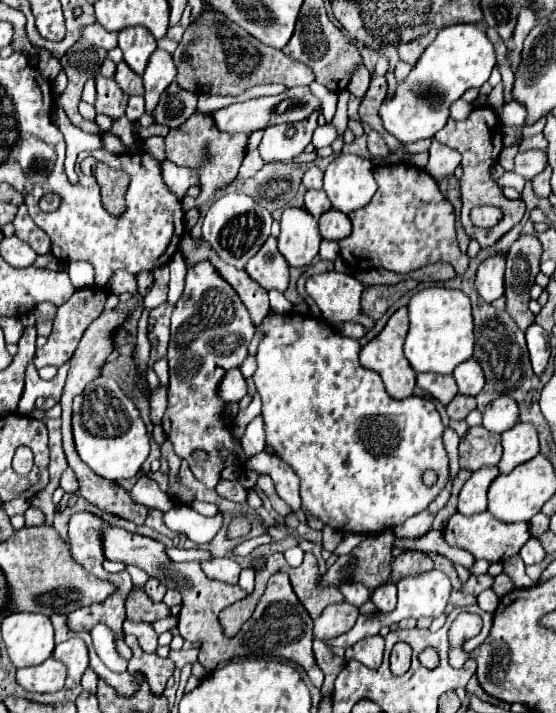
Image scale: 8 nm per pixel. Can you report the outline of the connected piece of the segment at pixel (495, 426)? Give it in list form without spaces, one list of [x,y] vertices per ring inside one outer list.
[[[501,395],[493,399],[483,411],[483,427],[493,433],[503,433],[519,421],[519,407],[513,397]]]

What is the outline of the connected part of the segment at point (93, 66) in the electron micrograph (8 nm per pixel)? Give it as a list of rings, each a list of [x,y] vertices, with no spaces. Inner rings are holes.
[[[75,43],[63,57],[61,57],[61,65],[63,71],[69,79],[69,85],[65,89],[63,95],[57,97],[57,105],[63,107],[63,111],[67,113],[67,117],[71,119],[71,123],[87,133],[99,133],[99,127],[93,121],[87,121],[79,115],[77,111],[77,101],[81,101],[81,91],[87,79],[93,79],[95,73],[99,71],[103,59],[107,57],[107,51],[101,47],[93,47],[91,43]]]

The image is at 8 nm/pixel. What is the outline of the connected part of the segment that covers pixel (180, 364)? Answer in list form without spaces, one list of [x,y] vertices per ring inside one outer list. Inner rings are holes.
[[[201,261],[199,265],[191,267],[187,271],[185,279],[185,291],[181,299],[177,301],[171,317],[171,339],[169,339],[169,349],[167,349],[167,359],[169,359],[169,407],[163,417],[163,429],[167,439],[173,445],[173,451],[189,463],[189,469],[193,475],[209,489],[215,489],[219,483],[221,471],[227,465],[245,465],[247,455],[241,447],[239,441],[233,437],[233,423],[223,417],[225,411],[225,401],[217,395],[219,393],[219,383],[225,377],[229,369],[235,369],[243,363],[247,357],[247,345],[255,335],[255,325],[251,323],[251,317],[241,303],[239,295],[233,291],[231,285],[227,285],[213,269],[209,261]],[[195,451],[205,451],[205,459],[195,459]]]

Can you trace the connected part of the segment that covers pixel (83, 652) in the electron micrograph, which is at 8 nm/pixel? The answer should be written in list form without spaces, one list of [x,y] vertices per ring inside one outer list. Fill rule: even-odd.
[[[73,637],[69,641],[57,643],[53,655],[67,665],[67,683],[65,683],[65,687],[73,689],[75,685],[79,685],[81,675],[89,665],[87,645],[79,637]]]

